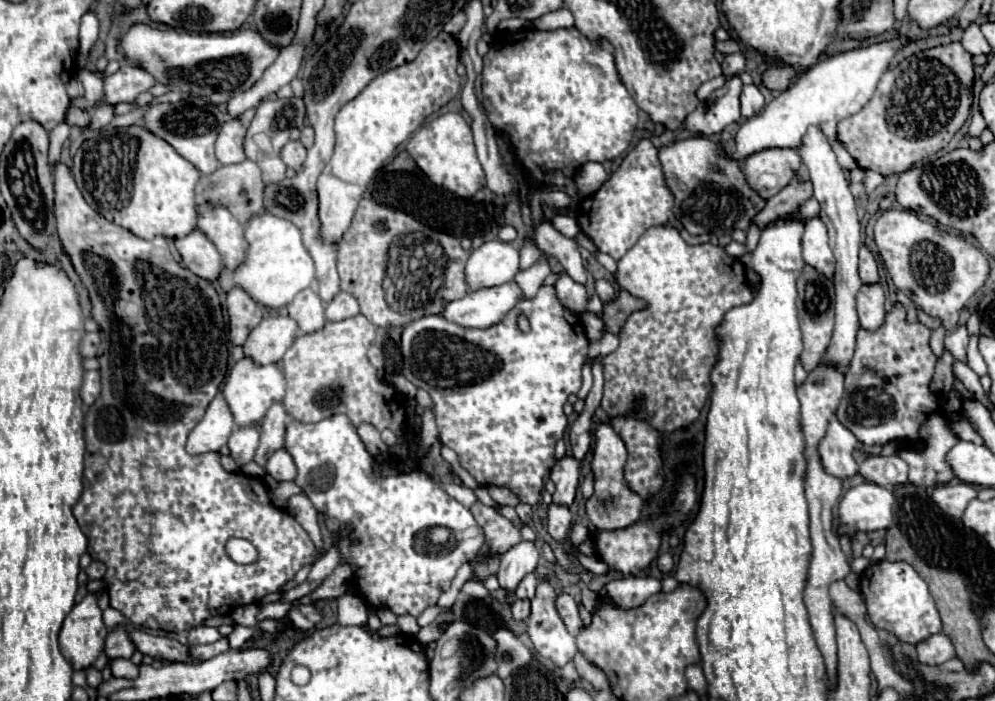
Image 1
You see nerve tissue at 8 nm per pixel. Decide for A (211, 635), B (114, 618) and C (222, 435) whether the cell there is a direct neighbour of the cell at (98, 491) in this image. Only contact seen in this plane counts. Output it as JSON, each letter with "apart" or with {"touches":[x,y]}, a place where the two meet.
{"A":{"touches":[193,627]},"B":{"touches":[121,613]},"C":{"touches":[191,431]}}

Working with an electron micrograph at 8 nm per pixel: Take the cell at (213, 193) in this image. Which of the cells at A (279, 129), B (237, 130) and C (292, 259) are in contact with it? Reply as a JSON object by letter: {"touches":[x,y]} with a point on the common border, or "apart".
{"A":{"touches":[259,168]},"B":{"touches":[231,164]},"C":{"touches":[252,217]}}

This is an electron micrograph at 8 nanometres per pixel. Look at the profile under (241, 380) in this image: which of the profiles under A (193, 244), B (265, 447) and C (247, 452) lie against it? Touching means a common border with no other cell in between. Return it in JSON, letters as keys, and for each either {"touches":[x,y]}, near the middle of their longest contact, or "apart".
{"A":"apart","B":{"touches":[268,410]},"C":{"touches":[247,426]}}

